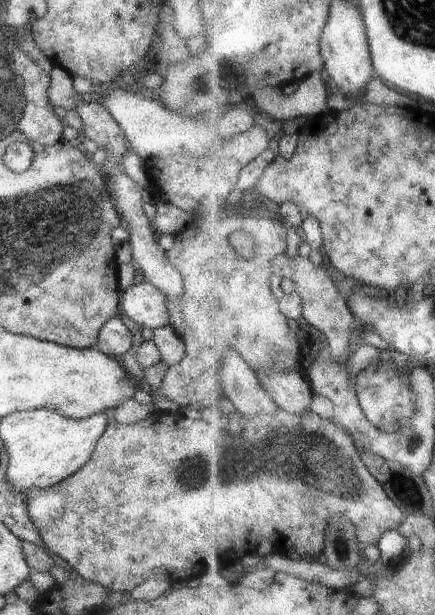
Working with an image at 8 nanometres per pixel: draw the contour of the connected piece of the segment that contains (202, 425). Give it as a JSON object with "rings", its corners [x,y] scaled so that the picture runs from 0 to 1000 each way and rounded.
{"rings":[[[648,663],[637,673],[618,676],[600,673],[591,680],[556,683],[538,681],[529,675],[515,678],[460,670],[356,668],[333,685],[303,691],[274,689],[262,681],[257,668],[248,675],[246,696],[237,709],[230,709],[232,715],[223,722],[223,732],[214,735],[200,758],[191,758],[182,767],[172,767],[172,774],[145,780],[131,790],[117,790],[108,797],[71,793],[57,802],[67,842],[103,881],[103,893],[140,904],[195,943],[223,946],[232,953],[241,950],[239,954],[246,959],[255,956],[260,963],[303,963],[324,946],[331,948],[333,943],[352,943],[352,940],[384,940],[393,946],[425,943],[425,953],[430,953],[430,943],[439,940],[453,943],[462,940],[462,933],[490,933],[490,930],[508,933],[513,927],[517,932],[531,930],[531,924],[522,927],[526,917],[554,911],[568,898],[577,898],[586,888],[595,888],[609,878],[625,881],[634,898],[660,902],[671,896],[685,896],[692,904],[713,904],[720,909],[738,898],[745,899],[752,859],[770,836],[802,839],[816,849],[834,893],[869,888],[880,868],[890,868],[894,862],[917,862],[922,852],[931,852],[936,836],[899,813],[876,784],[848,764],[830,735],[821,732],[823,725],[816,725],[814,709],[802,709],[793,696],[779,696],[782,693],[768,683],[738,680],[724,670],[692,676],[692,673],[669,673]]]}

